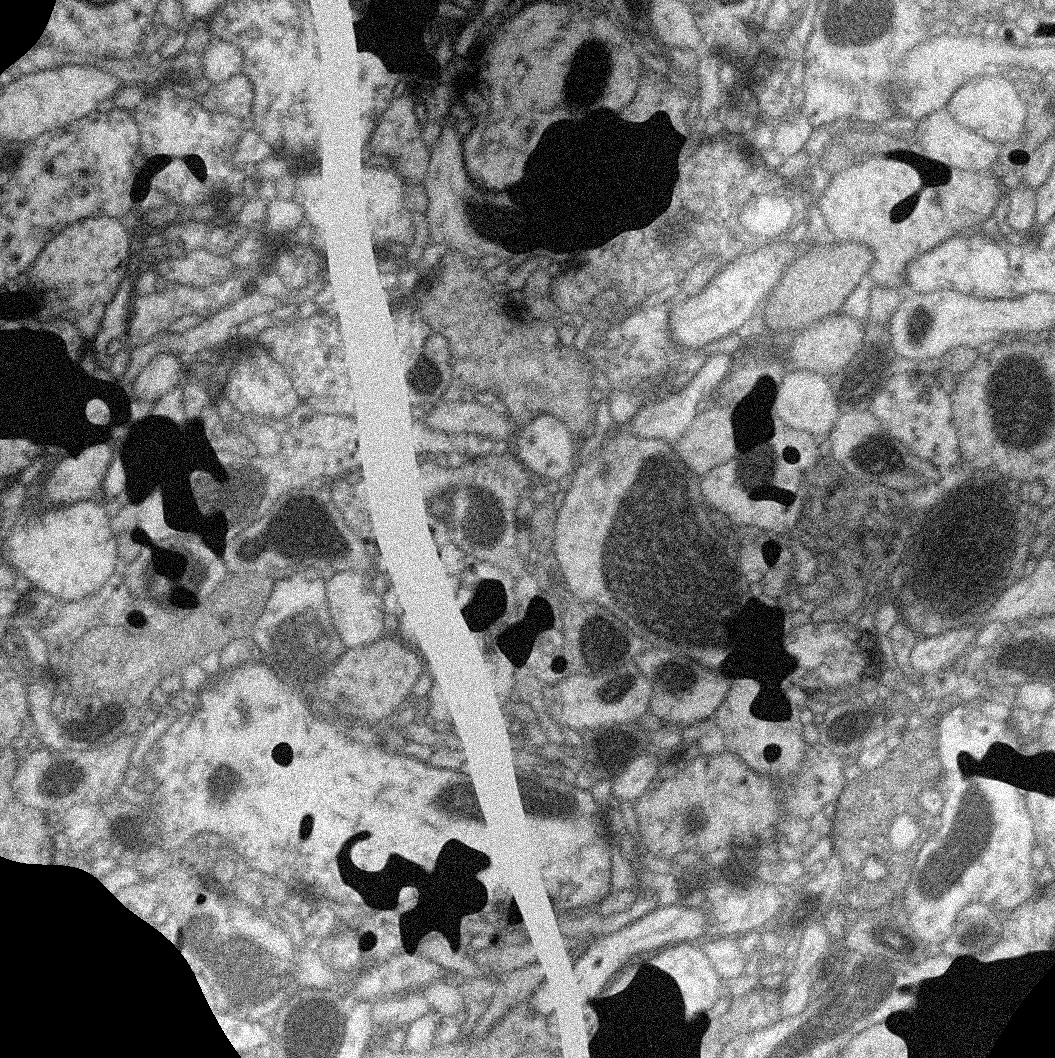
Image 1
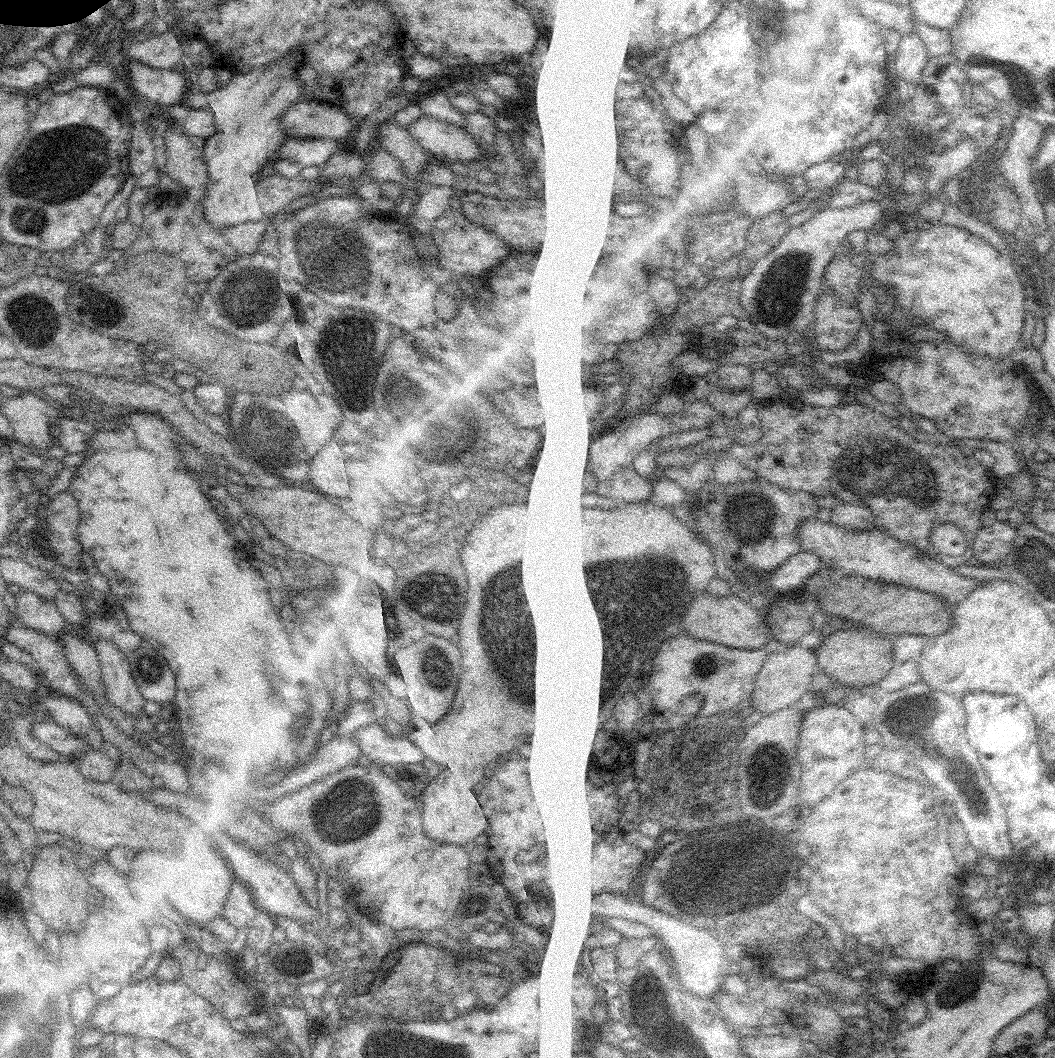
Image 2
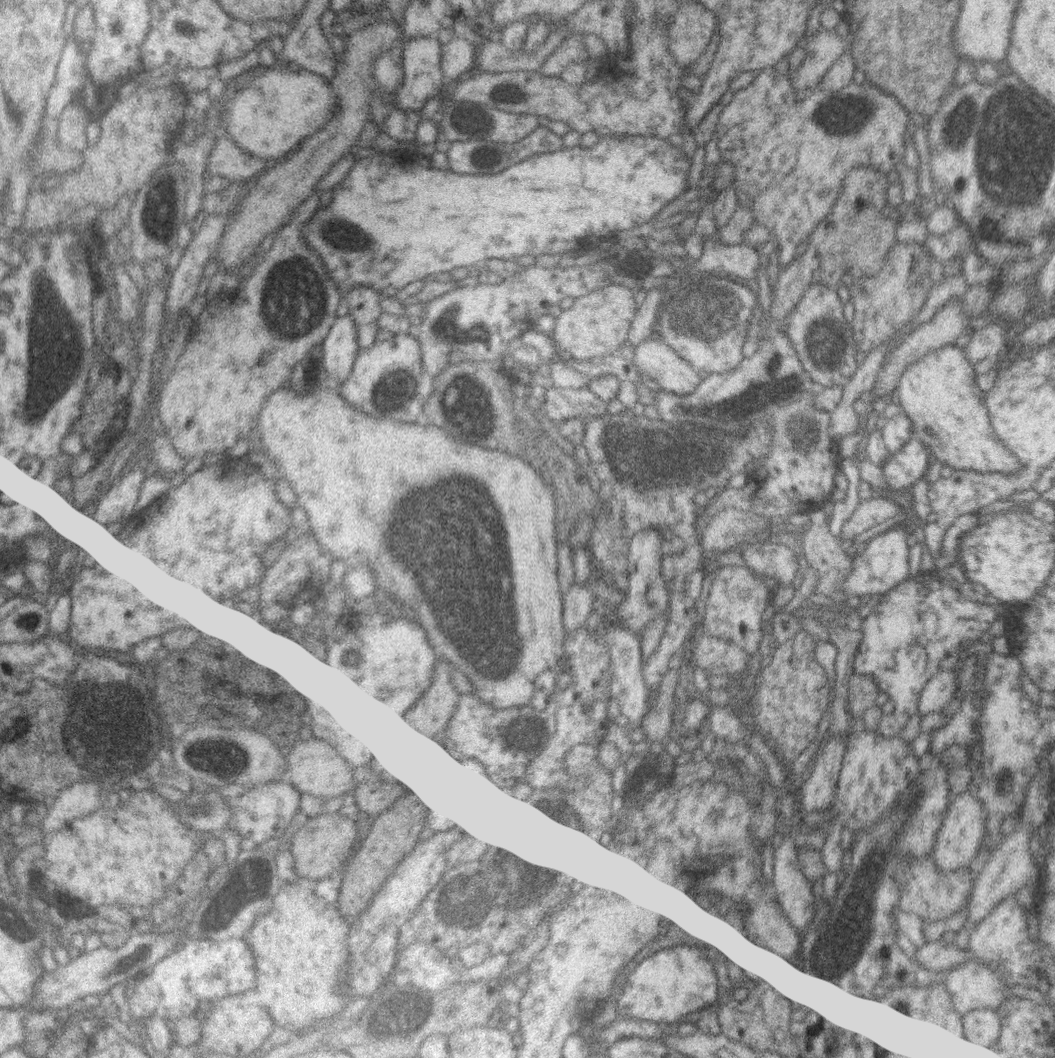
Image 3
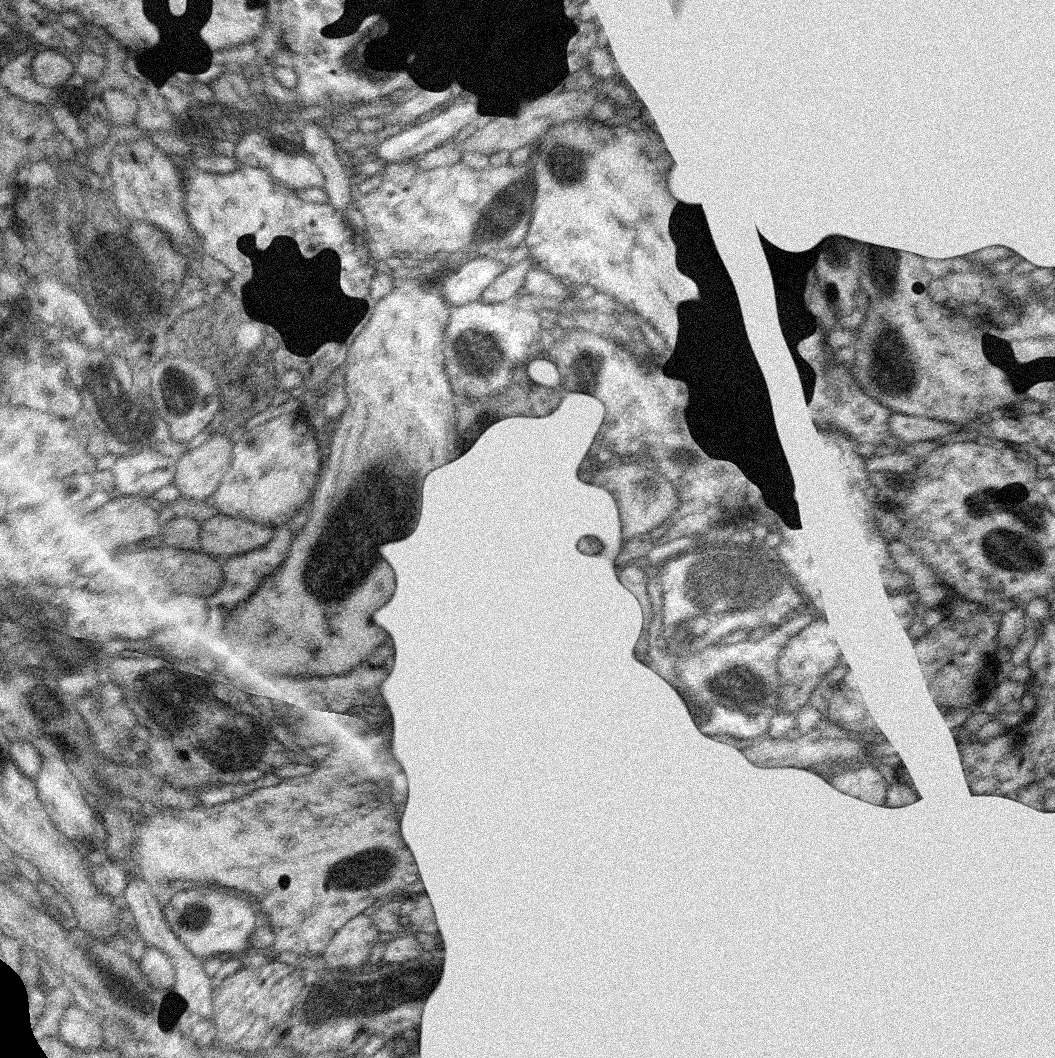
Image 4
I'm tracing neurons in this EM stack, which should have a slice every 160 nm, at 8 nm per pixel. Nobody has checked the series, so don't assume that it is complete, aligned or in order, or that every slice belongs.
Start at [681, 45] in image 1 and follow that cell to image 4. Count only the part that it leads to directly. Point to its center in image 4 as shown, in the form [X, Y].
[156, 968]

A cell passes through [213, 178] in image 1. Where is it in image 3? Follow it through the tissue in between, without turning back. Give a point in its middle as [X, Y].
[1010, 732]

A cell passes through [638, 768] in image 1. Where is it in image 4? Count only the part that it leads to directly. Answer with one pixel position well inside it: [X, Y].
[468, 284]

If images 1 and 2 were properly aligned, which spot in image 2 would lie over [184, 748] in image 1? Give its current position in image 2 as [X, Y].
[116, 397]

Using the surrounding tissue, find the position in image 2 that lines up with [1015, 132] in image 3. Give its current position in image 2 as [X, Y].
[56, 168]

